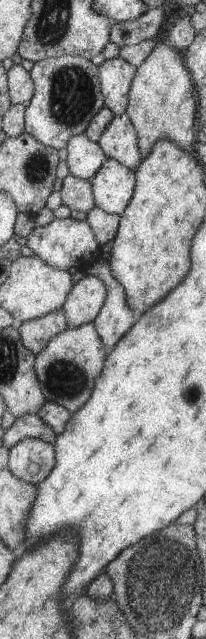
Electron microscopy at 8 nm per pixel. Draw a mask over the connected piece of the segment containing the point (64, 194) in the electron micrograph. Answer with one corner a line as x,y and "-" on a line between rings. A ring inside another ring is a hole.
68,175
62,180
59,191
63,204
70,210
88,213
96,206
95,196
92,196
93,188
91,181

